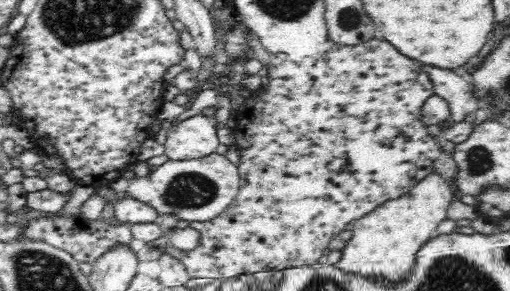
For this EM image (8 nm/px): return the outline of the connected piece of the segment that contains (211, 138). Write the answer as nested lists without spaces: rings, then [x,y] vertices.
[[[201,113],[174,121],[164,143],[164,154],[171,160],[191,160],[216,153],[220,144],[216,125]]]

